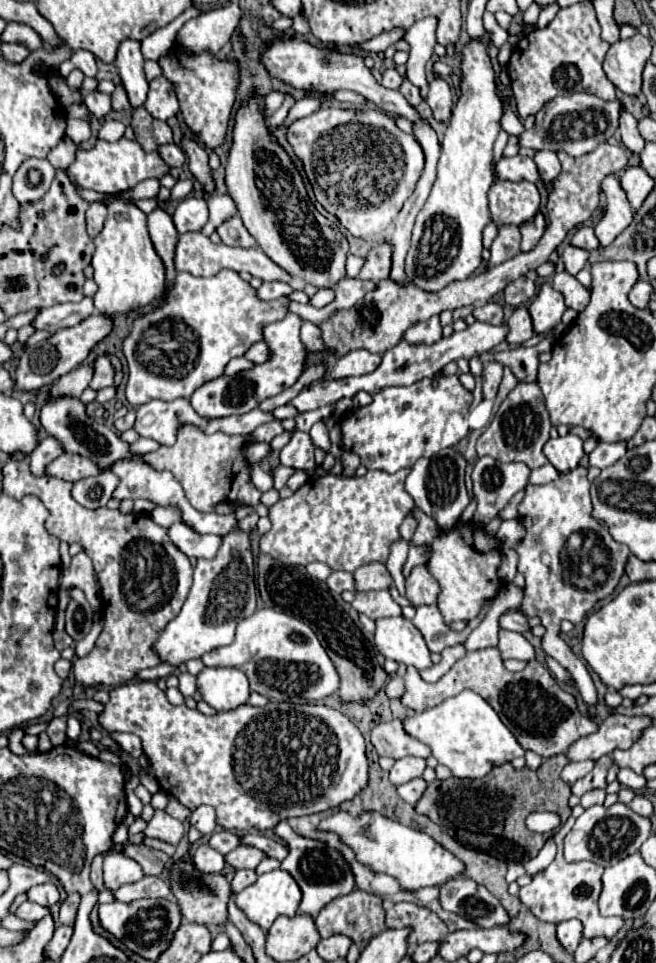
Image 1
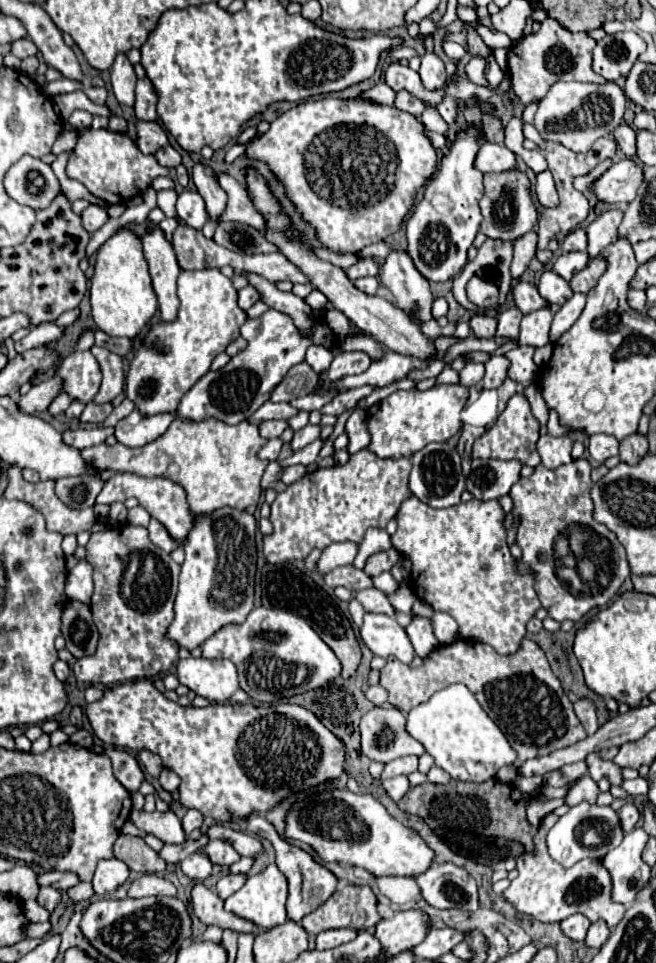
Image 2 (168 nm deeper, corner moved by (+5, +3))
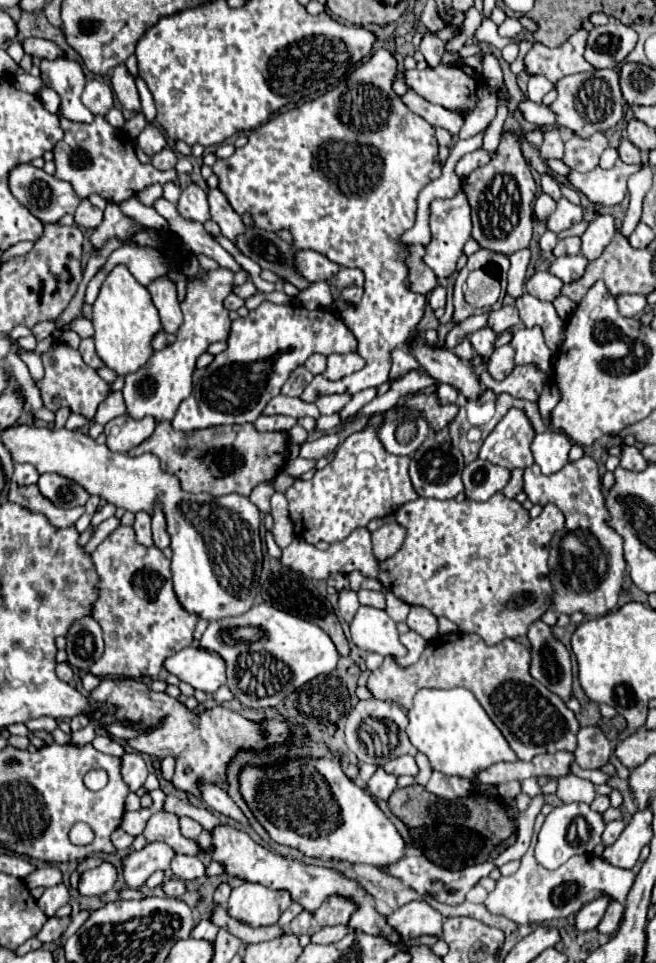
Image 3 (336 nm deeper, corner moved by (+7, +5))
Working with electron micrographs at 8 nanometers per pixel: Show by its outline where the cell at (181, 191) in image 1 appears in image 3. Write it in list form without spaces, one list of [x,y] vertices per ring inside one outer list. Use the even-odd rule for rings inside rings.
[[[120,246],[118,250],[114,250],[106,264],[98,270],[98,274],[90,280],[88,290],[86,290],[86,302],[92,304],[100,292],[100,284],[104,282],[104,276],[116,266],[116,264],[124,264],[132,276],[142,284],[148,286],[152,280],[166,276],[168,268],[166,262],[162,258],[162,254],[154,248],[146,248],[146,246]]]

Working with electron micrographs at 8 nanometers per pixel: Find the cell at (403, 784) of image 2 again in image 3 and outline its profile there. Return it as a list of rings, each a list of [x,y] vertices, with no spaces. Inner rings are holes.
[[[378,768],[374,776],[368,780],[368,794],[376,800],[388,800],[396,788],[396,776],[386,774],[384,768]]]

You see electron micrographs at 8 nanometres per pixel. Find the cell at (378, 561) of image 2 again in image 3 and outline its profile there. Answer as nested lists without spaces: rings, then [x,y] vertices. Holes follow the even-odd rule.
[[[398,522],[384,524],[376,532],[372,532],[372,546],[374,546],[376,558],[386,560],[386,558],[394,556],[400,550],[400,544],[404,542],[404,536],[406,536],[406,532]]]

